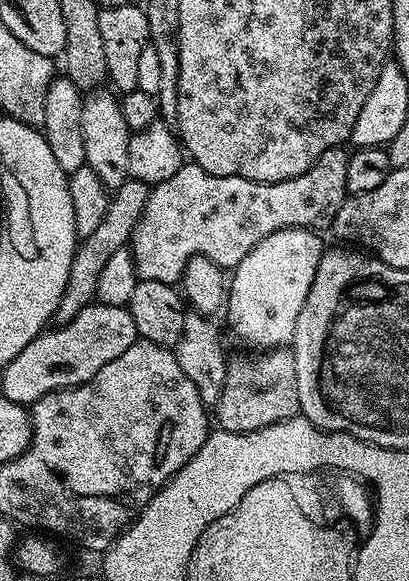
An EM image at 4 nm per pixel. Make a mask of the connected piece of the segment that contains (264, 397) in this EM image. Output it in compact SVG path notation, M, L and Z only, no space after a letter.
M264 349L253 355L253 359L227 360L224 391L214 404L214 419L220 422L217 424L221 431L246 433L300 414L296 362L291 350Z

